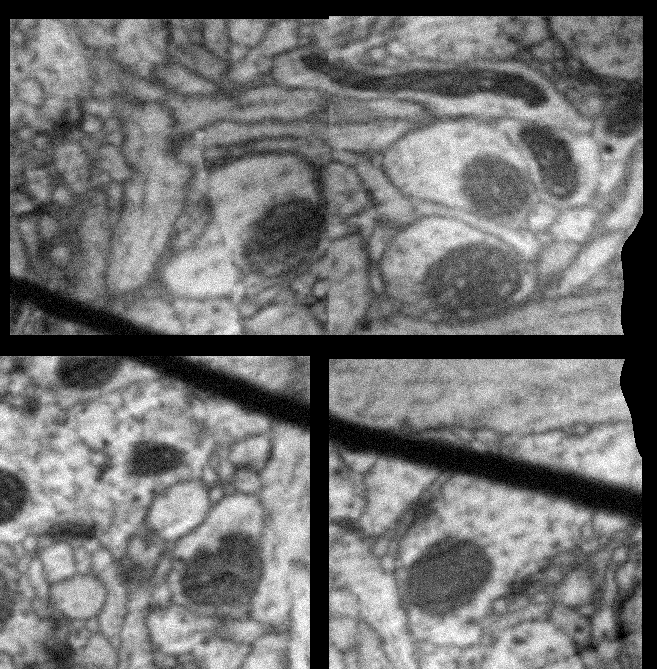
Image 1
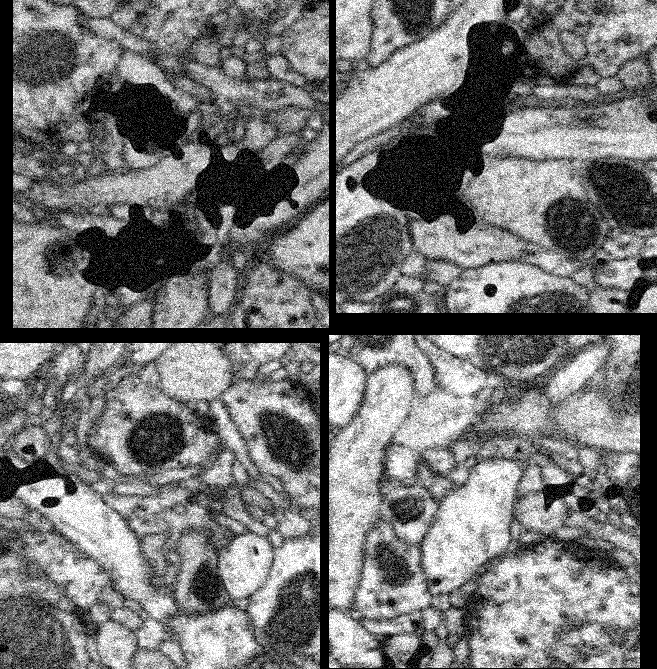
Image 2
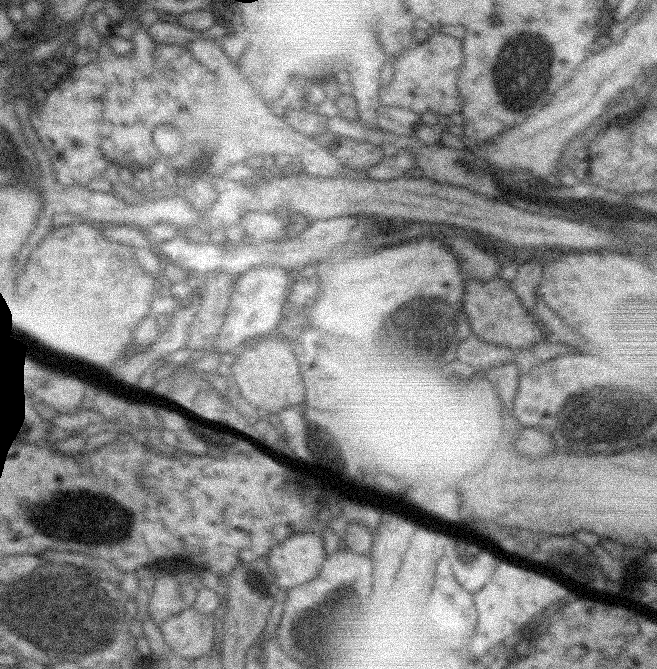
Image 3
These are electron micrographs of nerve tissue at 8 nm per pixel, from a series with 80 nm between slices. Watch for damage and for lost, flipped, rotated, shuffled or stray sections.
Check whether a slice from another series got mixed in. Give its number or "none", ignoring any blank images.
none

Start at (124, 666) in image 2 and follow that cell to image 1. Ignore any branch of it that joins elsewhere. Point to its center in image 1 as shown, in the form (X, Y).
(59, 562)

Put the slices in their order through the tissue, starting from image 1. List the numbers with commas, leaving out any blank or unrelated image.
1, 3, 2

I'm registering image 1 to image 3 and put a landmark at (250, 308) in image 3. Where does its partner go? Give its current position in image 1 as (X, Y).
(127, 267)

